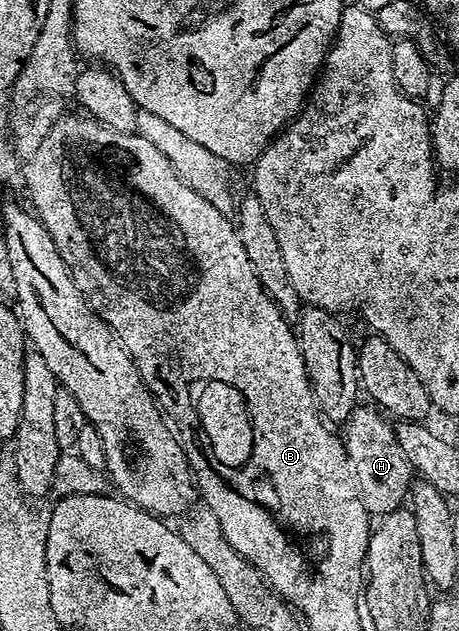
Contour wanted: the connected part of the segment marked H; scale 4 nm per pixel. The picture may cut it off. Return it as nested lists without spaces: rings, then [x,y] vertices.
[[[356,404],[347,421],[342,423],[341,441],[357,472],[357,484],[361,488],[368,514],[382,516],[400,509],[408,501],[408,490],[413,483],[413,467],[397,440],[392,419],[382,409],[366,405]]]

